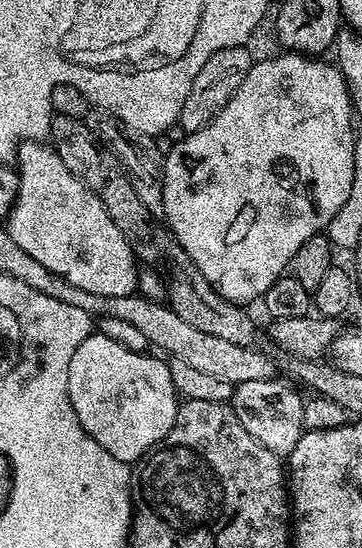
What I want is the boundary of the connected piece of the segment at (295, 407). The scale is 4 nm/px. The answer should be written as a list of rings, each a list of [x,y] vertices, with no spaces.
[[[279,378],[238,383],[232,393],[231,407],[247,432],[274,454],[289,456],[304,429],[304,397]]]

